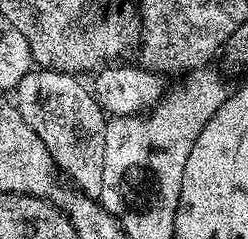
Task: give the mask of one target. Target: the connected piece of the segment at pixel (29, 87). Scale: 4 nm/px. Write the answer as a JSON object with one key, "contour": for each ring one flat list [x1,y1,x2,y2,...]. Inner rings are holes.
{"contour":[[34,67,30,73,17,78,16,104,24,123,40,135,40,143,48,147,48,155,52,155,54,164,65,174,69,184,98,199,104,187,104,139,108,117,93,92,78,81,81,80,73,73]]}

